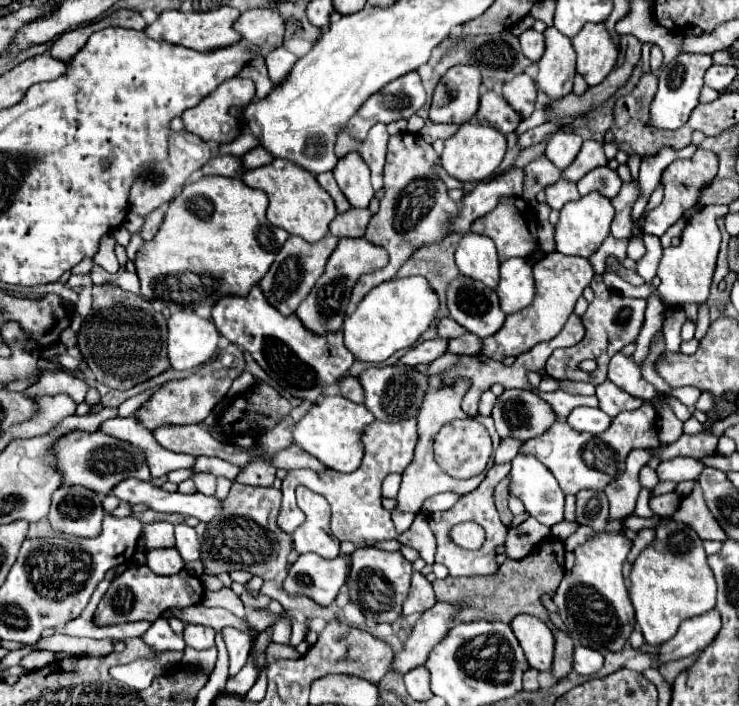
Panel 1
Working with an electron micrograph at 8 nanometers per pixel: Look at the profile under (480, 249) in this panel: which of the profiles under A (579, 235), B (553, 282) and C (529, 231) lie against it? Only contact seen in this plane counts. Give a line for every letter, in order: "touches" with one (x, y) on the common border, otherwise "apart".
A: apart
B: apart
C: touches (491, 240)

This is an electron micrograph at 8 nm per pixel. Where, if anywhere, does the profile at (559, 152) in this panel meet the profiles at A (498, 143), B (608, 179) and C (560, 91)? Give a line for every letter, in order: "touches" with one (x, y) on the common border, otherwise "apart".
A: apart
B: apart
C: apart

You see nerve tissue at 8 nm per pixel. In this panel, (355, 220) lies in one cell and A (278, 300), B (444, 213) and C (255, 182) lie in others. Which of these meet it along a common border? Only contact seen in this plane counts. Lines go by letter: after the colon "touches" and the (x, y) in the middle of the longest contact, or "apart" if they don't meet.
A: touches (334, 236)
B: touches (367, 225)
C: touches (330, 222)

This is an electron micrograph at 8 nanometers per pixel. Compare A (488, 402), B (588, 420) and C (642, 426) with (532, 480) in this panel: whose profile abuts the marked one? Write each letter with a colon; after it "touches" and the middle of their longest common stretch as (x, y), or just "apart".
A: apart
B: apart
C: touches (546, 469)

